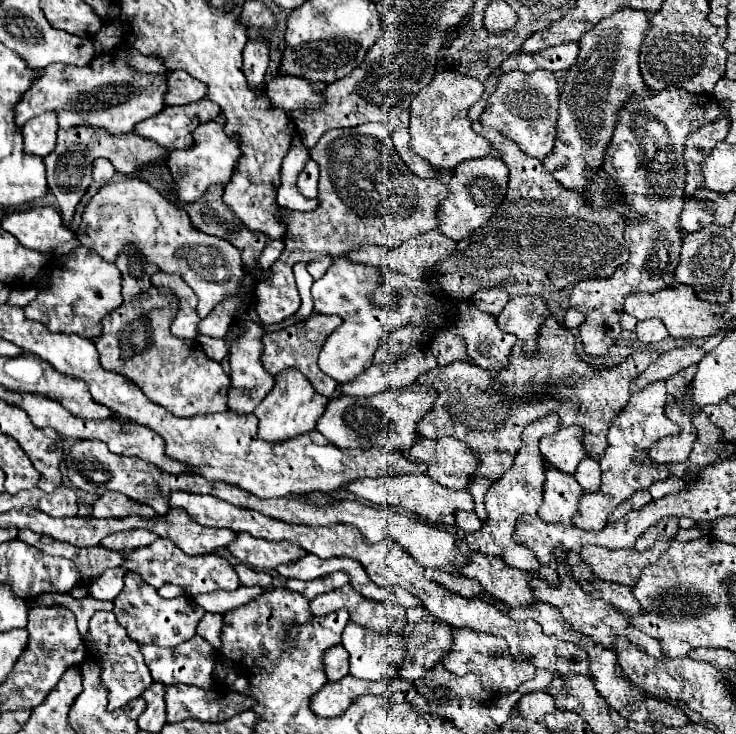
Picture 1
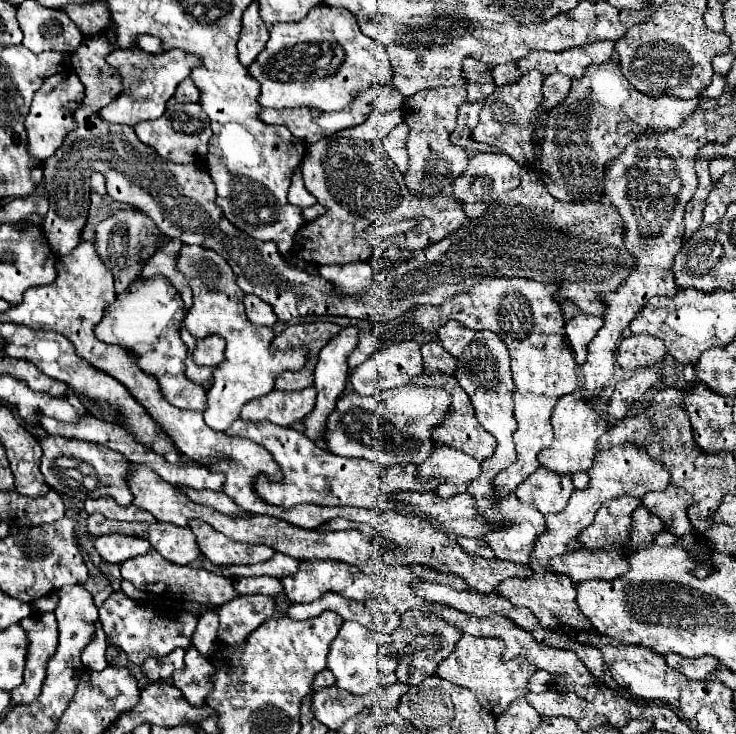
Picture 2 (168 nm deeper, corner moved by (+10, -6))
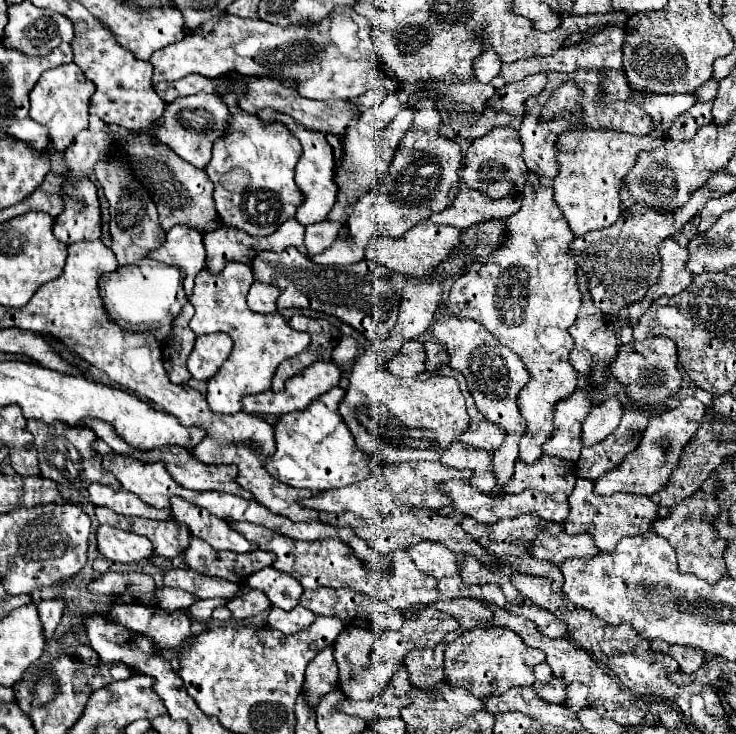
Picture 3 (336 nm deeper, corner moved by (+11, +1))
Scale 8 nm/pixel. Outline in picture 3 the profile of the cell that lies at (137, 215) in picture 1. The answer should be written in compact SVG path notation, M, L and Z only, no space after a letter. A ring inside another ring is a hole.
M229 262L221 274L209 274L207 270L201 270L199 282L195 282L193 294L189 296L189 302L195 306L191 330L197 336L211 332L225 332L235 342L229 362L223 364L219 374L215 374L209 380L207 402L211 410L217 414L235 414L241 410L243 396L269 390L277 366L283 360L303 352L311 342L309 334L293 330L279 312L257 314L249 310L245 296L253 282L255 282L253 270L247 264Z

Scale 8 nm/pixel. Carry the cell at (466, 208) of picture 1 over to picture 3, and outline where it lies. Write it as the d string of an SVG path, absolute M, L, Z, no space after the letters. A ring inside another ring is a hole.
M497 126L483 138L477 138L471 142L471 146L467 148L467 154L465 154L465 168L461 172L461 178L469 188L481 190L483 194L489 194L491 198L497 198L497 200L505 198L509 194L519 196L525 186L527 174L529 174L529 168L525 166L521 152L523 152L523 146L519 142L517 130L513 130L511 126L509 128Z

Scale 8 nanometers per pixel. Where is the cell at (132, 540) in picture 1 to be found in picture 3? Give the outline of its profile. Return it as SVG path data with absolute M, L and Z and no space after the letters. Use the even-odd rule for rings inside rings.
M107 524L99 526L97 544L99 544L99 552L105 558L113 562L123 562L123 564L139 562L153 554L153 546L147 538L131 534L131 532L123 532Z

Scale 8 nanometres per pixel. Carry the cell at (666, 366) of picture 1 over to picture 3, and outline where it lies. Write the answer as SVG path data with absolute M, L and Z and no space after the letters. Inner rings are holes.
M611 396L601 406L593 408L583 422L583 430L581 430L583 444L593 446L593 444L605 440L619 426L621 414L623 414L623 408L615 396Z

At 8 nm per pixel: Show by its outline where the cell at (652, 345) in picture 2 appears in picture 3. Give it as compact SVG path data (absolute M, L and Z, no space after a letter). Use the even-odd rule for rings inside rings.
M665 336L623 344L619 348L617 360L611 364L611 376L615 376L615 380L625 386L625 394L633 404L645 408L665 408L669 398L681 390L683 382L683 376L677 368L677 346Z

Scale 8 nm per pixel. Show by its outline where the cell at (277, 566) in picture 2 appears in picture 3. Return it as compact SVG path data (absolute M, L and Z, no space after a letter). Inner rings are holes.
M191 536L189 548L185 550L185 564L189 566L189 570L195 570L197 574L205 576L225 578L235 584L243 582L249 574L271 566L273 560L275 554L269 554L265 550L253 550L245 554L219 552L197 536Z

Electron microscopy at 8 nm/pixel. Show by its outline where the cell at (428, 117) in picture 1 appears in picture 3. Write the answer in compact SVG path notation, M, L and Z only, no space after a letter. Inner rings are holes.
M421 98L415 104L413 112L415 120L405 132L401 144L397 146L387 176L373 192L359 198L353 210L349 212L347 238L337 238L333 246L329 246L329 250L311 256L315 264L347 266L361 262L365 258L367 244L375 238L401 238L401 234L405 234L421 220L427 220L431 214L451 206L461 182L461 148L453 140L439 136L437 128L441 124L441 116L435 110L433 98Z

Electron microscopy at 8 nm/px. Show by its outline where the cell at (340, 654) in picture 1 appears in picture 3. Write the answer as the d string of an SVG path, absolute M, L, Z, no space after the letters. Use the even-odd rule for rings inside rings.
M333 646L321 650L307 666L305 672L305 692L311 706L317 706L319 700L337 688L337 662L333 658Z

